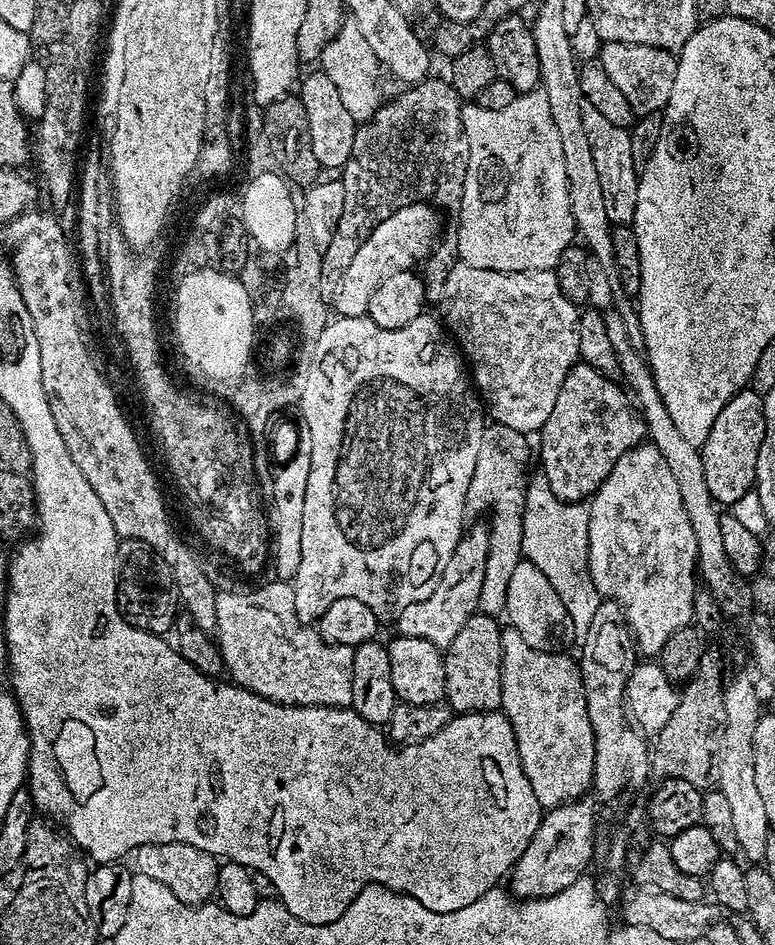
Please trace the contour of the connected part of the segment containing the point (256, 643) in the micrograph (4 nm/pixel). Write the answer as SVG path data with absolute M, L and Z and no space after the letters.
M279 578L273 579L273 584L264 584L261 588L252 588L249 592L245 590L230 590L225 595L216 596L216 627L218 645L224 656L225 669L230 673L231 679L242 688L248 688L251 692L258 693L276 704L305 704L306 706L318 706L319 708L346 708L353 703L356 691L355 682L355 658L356 648L350 644L330 644L311 623L302 622L296 612L296 589L291 583Z

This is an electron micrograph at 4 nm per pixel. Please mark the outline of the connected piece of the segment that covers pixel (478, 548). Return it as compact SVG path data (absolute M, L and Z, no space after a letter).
M487 523L476 524L465 531L460 545L454 550L454 558L450 558L450 566L442 574L434 594L422 598L422 602L410 602L410 606L399 609L396 624L399 635L425 636L437 642L450 642L466 626L471 616L475 616L480 608L480 599L488 577L488 557L492 551L492 538Z

